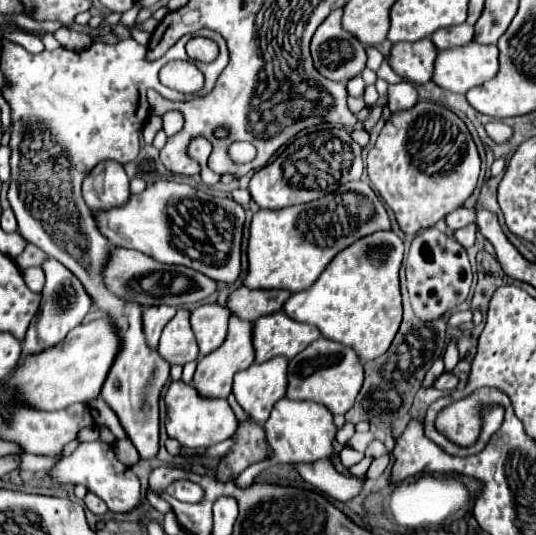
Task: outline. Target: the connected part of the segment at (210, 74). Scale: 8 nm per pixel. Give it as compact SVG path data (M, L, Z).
M199 30L199 36L205 36L205 38L211 38L213 42L217 42L219 46L219 56L211 62L211 64L199 64L199 70L205 74L205 86L203 86L203 94L209 94L215 86L215 80L219 78L219 74L223 72L223 68L227 66L227 60L229 60L229 52L227 52L227 44L225 40L213 32L213 30Z

